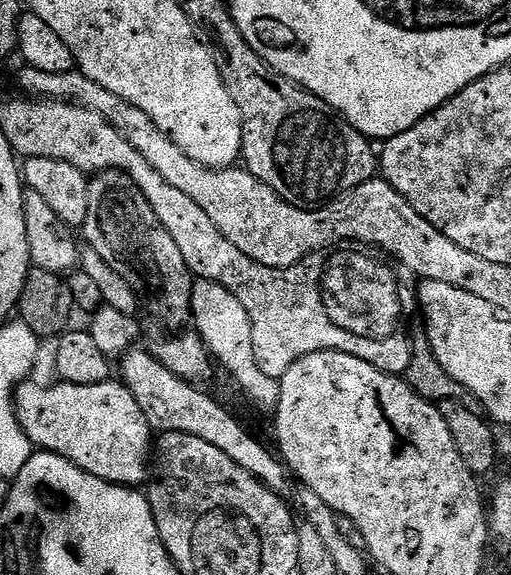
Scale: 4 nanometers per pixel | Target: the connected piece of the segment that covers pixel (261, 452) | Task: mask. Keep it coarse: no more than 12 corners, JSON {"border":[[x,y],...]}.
{"border":[[145,347],[120,380],[153,431],[219,447],[283,498],[285,462],[231,410]]}

